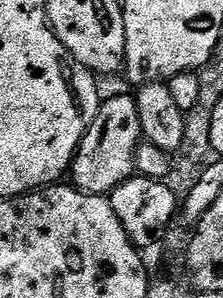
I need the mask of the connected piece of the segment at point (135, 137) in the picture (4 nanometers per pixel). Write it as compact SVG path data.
M118 94L101 103L96 112L96 120L82 138L74 163L68 171L73 185L86 194L109 195L119 184L126 182L135 173L134 161L140 143L143 141L140 128L138 104L133 97Z

